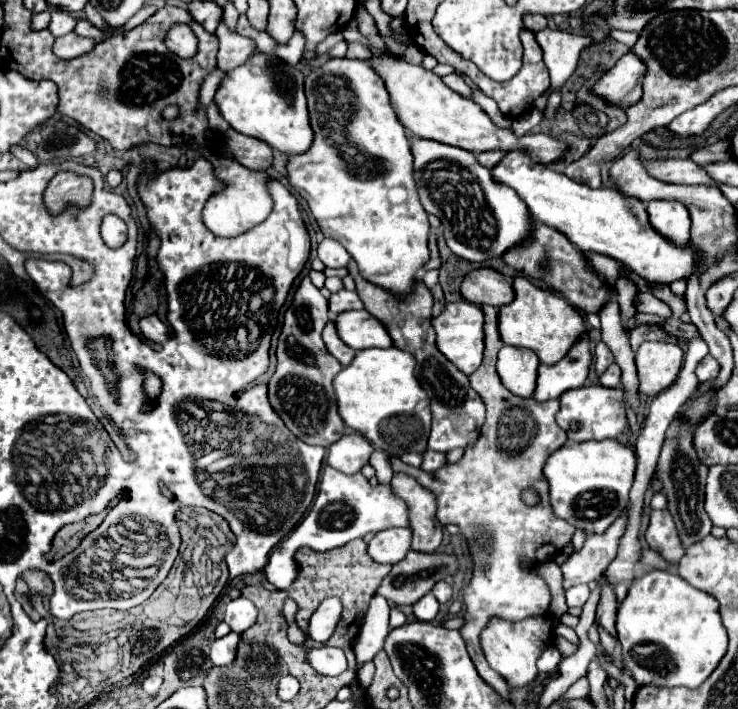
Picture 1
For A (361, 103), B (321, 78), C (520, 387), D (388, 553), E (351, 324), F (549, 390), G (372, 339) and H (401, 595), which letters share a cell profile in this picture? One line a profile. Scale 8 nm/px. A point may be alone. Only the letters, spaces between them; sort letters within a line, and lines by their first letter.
A B
C
D
E G
F
H

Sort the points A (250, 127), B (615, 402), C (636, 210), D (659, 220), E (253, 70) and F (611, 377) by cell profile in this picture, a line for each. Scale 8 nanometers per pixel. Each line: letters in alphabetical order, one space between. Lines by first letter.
A E
B
C
D
F

